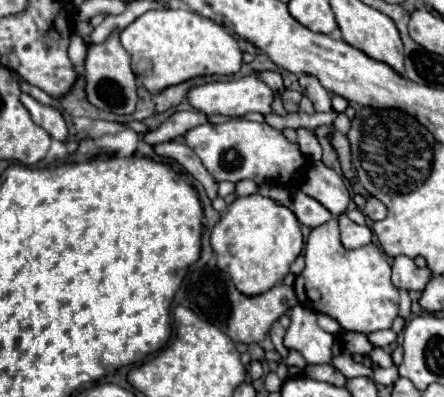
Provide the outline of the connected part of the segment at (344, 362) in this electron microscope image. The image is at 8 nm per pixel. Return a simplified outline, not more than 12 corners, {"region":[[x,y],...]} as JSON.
{"region":[[340,354],[332,360],[346,378],[366,376],[374,380],[372,370]]}

